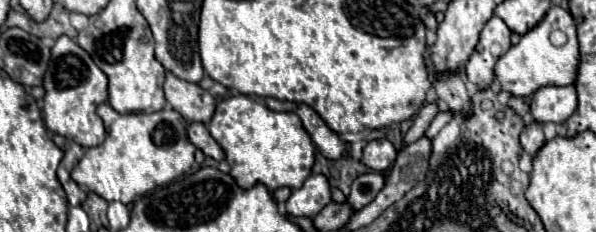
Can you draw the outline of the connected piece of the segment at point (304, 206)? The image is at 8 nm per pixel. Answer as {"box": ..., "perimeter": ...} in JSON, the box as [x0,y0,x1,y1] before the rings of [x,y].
{"box":[287,174,331,216],"perimeter":[[[313,174],[299,190],[293,190],[287,200],[287,212],[291,216],[317,216],[331,202],[329,182],[323,174]]]}

